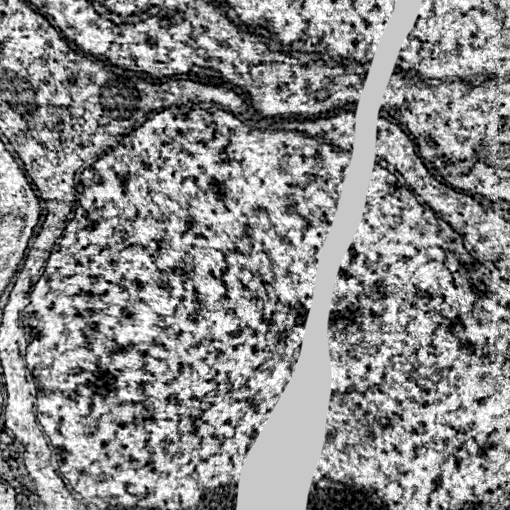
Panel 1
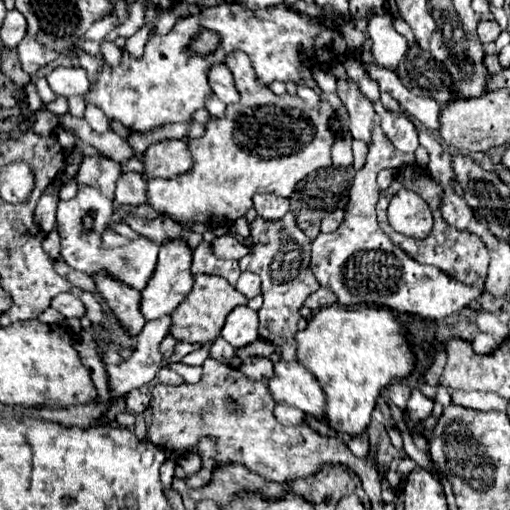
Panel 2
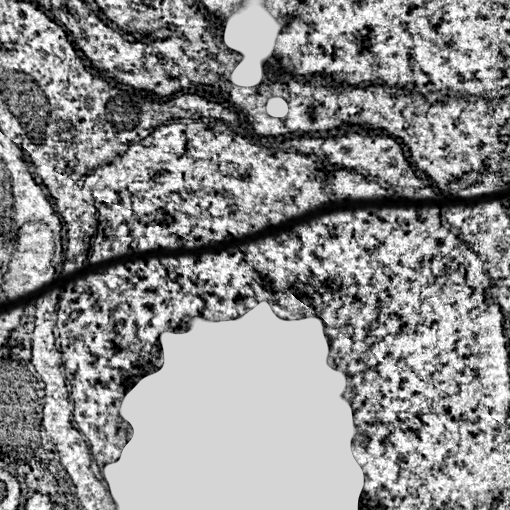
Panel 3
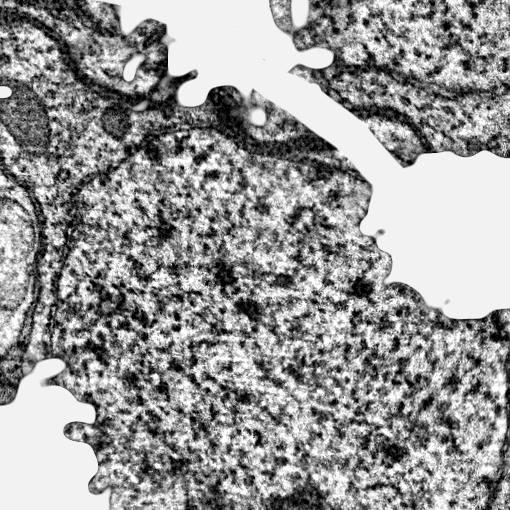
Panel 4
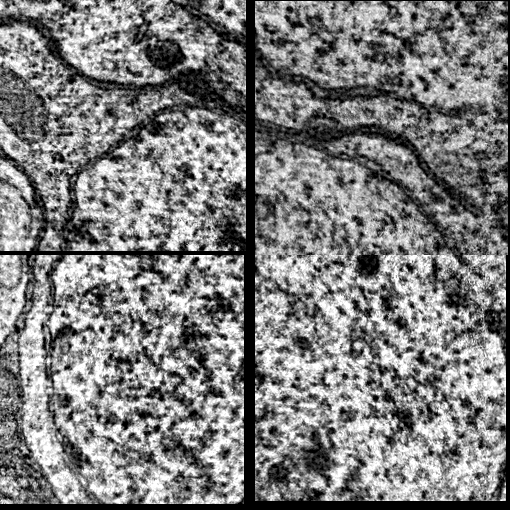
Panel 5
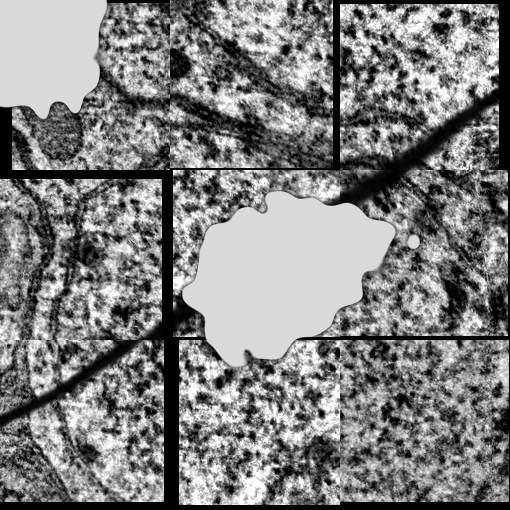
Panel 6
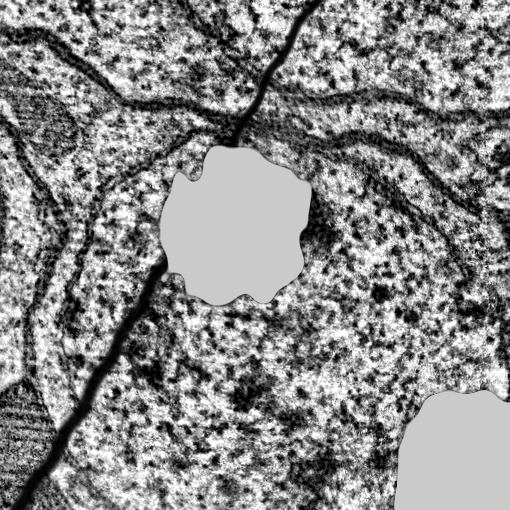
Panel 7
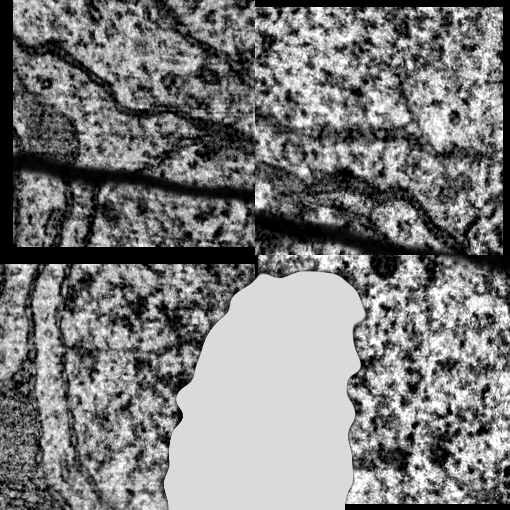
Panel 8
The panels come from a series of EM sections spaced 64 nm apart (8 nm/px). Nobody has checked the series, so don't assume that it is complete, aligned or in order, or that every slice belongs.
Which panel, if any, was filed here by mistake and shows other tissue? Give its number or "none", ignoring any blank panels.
2

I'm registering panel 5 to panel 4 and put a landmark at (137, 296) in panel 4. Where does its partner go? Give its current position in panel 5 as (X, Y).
(135, 274)

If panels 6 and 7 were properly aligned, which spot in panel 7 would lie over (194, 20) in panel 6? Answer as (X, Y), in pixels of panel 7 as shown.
(215, 29)

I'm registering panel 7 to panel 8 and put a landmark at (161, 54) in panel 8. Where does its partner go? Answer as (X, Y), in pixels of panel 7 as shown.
(172, 50)

